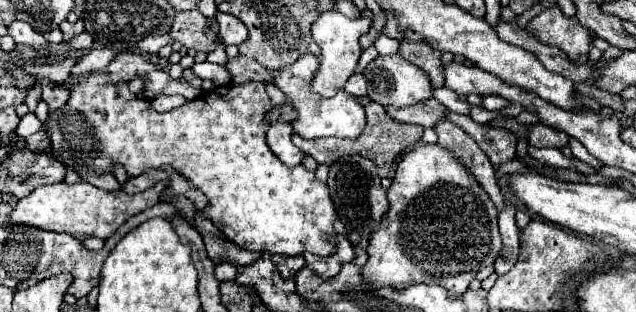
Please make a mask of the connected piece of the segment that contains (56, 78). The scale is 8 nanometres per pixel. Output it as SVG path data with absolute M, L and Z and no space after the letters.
M78 56L76 58L64 58L58 62L48 62L48 64L32 64L32 62L20 62L18 66L30 76L34 76L36 80L40 78L48 78L52 82L64 82L70 78L70 70L74 64L78 64Z

